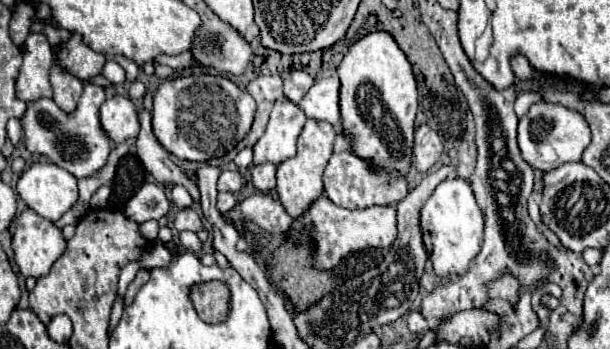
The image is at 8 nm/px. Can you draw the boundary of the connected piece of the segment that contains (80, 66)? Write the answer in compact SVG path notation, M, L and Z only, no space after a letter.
M73 34L67 42L67 48L57 52L57 60L77 78L87 82L89 78L101 74L107 58L101 52L95 52L91 46L83 42L83 36Z

